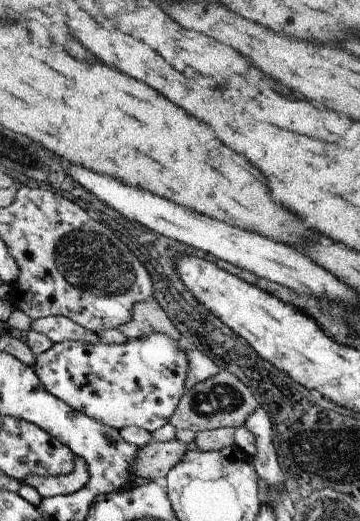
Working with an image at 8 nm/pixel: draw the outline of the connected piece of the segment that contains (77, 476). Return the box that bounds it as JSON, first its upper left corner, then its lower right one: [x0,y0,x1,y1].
[20,457,89,498]

